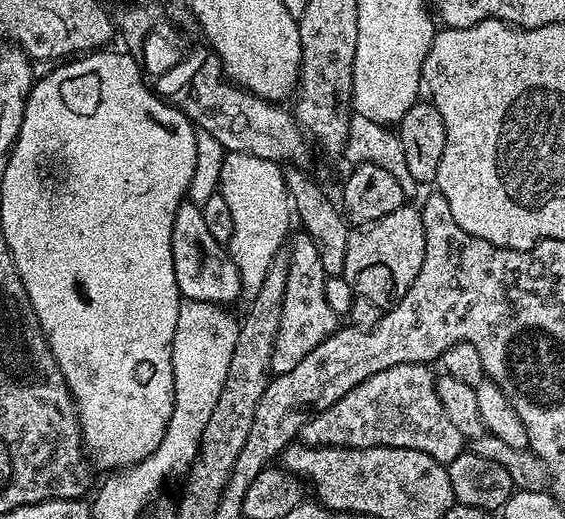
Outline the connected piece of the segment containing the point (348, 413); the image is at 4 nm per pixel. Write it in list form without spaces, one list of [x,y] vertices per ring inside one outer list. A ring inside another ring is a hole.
[[[424,363],[419,369],[411,369],[411,377],[395,377],[395,385],[364,385],[363,389],[353,387],[355,397],[345,395],[347,401],[333,403],[324,413],[318,413],[311,419],[312,427],[304,427],[301,441],[304,445],[328,445],[342,449],[364,449],[365,447],[405,447],[413,451],[425,451],[425,455],[433,455],[441,464],[446,465],[457,455],[465,452],[465,438],[457,427],[445,415],[445,407],[441,407],[441,399],[437,399],[435,383],[436,374],[431,374],[432,366]]]

